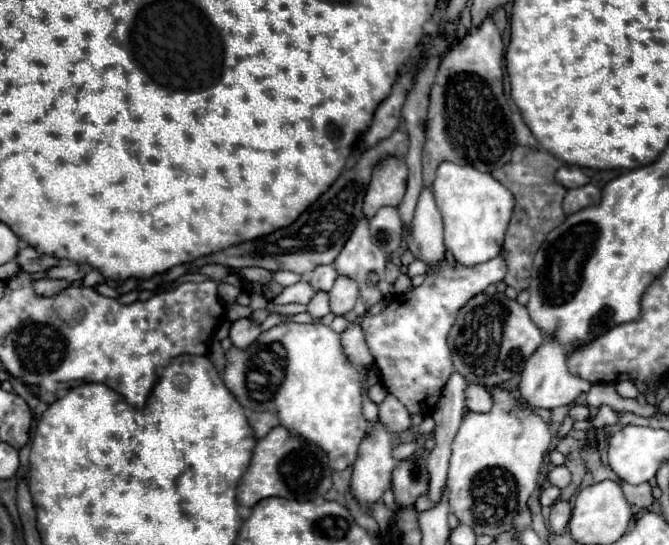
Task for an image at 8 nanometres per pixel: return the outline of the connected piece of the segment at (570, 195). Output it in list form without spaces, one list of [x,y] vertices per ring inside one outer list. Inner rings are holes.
[[[586,184],[580,188],[572,188],[566,192],[562,208],[564,214],[570,216],[572,212],[578,212],[580,208],[590,208],[592,204],[600,204],[600,188],[596,188],[594,184]]]

